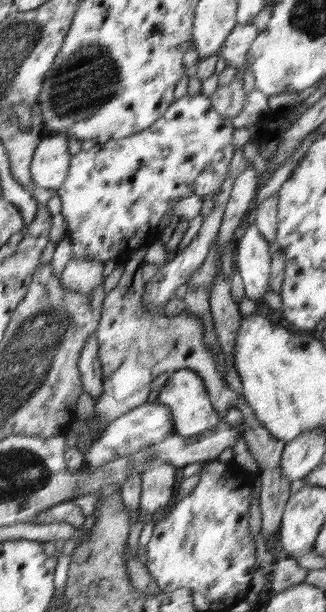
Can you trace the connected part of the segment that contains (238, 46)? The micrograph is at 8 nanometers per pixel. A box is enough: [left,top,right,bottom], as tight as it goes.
[219,23,261,67]

